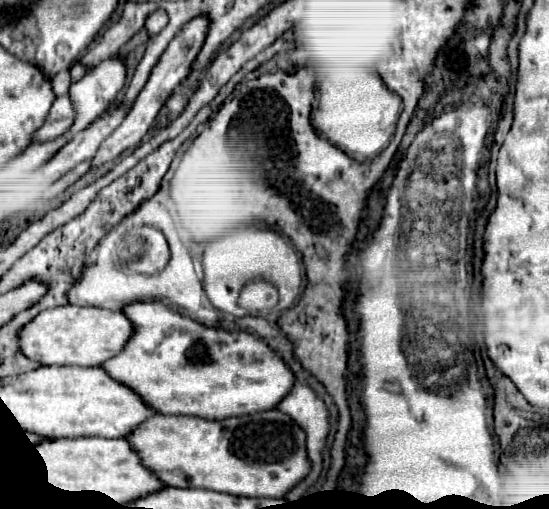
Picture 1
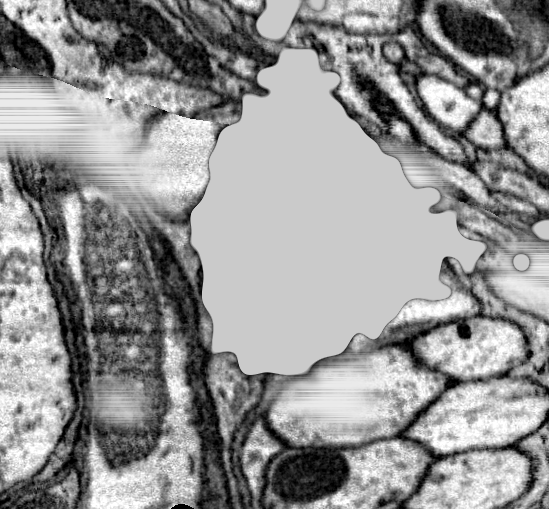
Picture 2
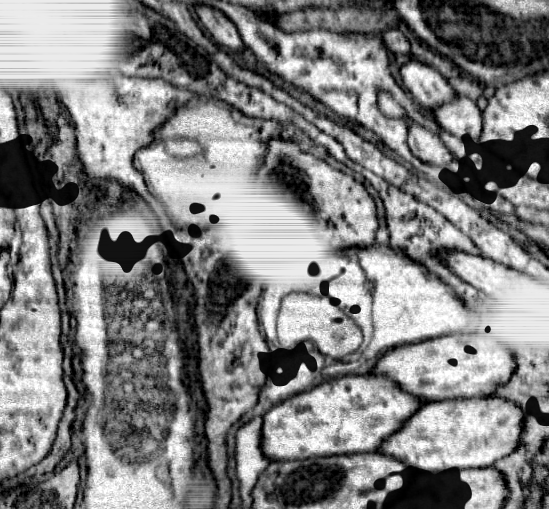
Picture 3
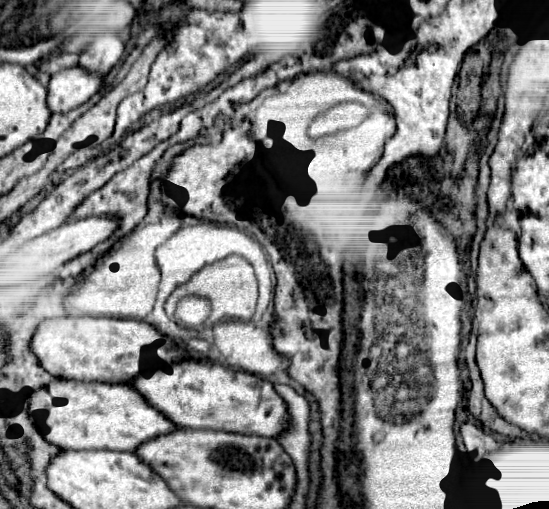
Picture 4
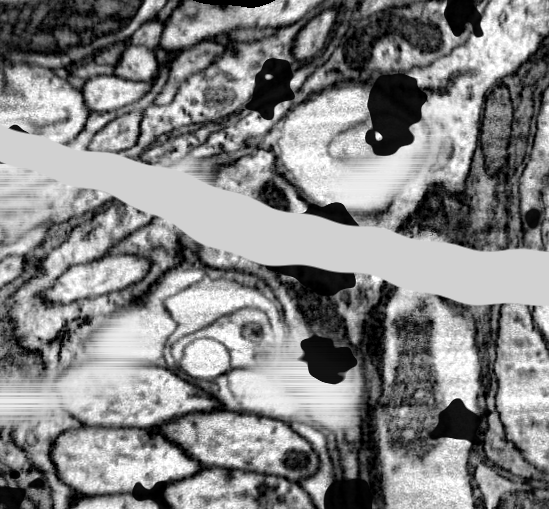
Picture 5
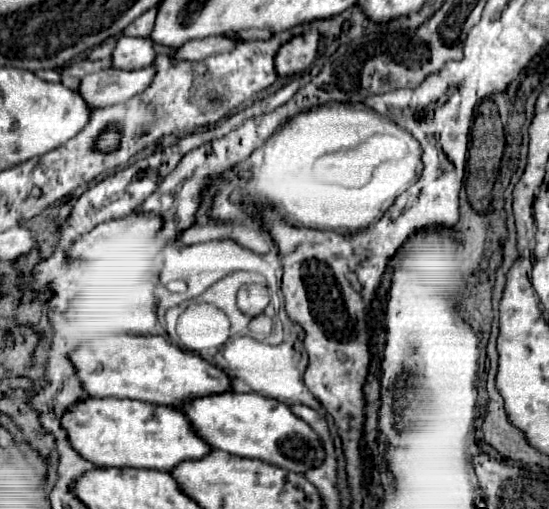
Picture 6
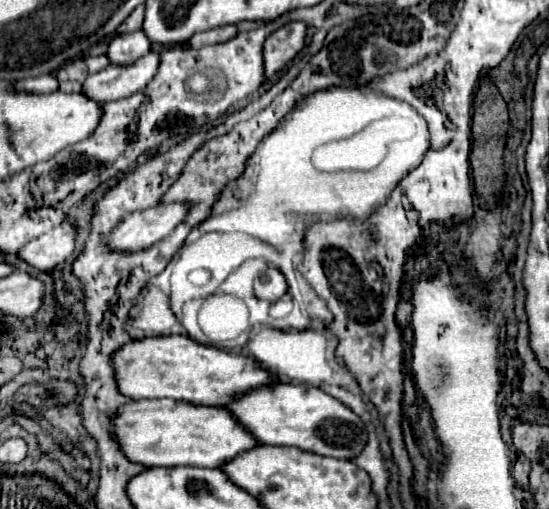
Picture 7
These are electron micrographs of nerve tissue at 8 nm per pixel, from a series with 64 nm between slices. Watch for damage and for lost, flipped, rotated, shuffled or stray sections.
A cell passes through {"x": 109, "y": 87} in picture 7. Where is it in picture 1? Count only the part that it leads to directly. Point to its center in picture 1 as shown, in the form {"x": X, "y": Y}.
{"x": 61, "y": 119}

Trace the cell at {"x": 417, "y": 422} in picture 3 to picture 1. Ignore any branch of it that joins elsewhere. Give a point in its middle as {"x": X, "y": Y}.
{"x": 61, "y": 403}

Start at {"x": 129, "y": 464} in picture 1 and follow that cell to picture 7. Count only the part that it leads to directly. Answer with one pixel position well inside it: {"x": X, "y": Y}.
{"x": 199, "y": 507}

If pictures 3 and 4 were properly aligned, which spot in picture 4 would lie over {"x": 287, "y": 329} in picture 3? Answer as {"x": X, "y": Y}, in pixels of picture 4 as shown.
{"x": 244, "y": 300}

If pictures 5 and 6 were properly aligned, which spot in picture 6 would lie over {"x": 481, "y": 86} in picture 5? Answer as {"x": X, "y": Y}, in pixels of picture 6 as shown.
{"x": 472, "y": 93}

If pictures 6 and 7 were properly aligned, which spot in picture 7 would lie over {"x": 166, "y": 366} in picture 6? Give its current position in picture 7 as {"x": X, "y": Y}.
{"x": 190, "y": 361}

